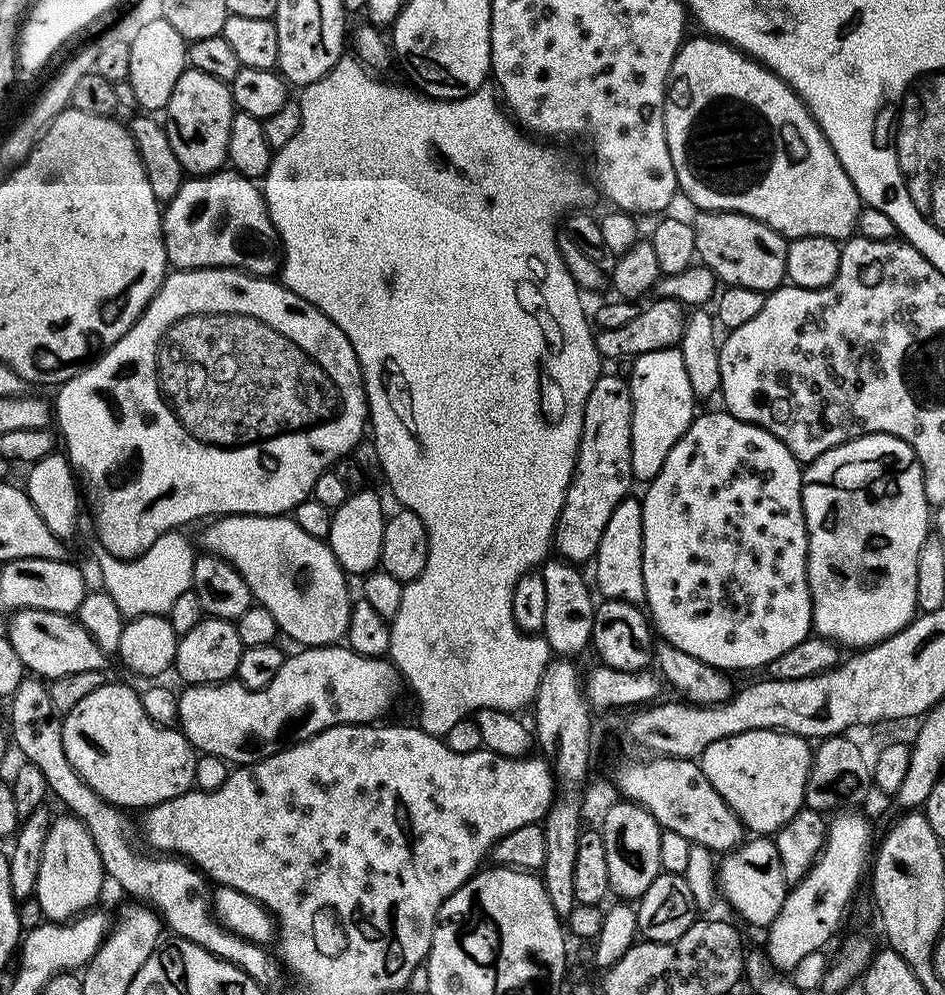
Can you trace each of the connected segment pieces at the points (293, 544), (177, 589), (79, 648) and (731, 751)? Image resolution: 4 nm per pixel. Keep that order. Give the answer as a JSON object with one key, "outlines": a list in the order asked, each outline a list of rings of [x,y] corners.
{"outlines":[[[[233,514],[213,519],[209,524],[212,525],[200,536],[201,542],[204,543],[203,551],[220,557],[220,559],[225,560],[228,564],[232,564],[234,570],[238,570],[238,574],[242,574],[246,586],[250,586],[253,601],[259,607],[270,610],[270,614],[274,614],[274,622],[278,622],[280,631],[285,637],[288,635],[290,639],[297,640],[297,645],[309,648],[317,648],[323,644],[340,644],[347,637],[350,610],[354,603],[353,597],[348,597],[349,577],[346,575],[344,569],[340,567],[340,564],[334,558],[331,548],[328,547],[325,541],[314,538],[311,534],[306,534],[306,530],[302,530],[302,526],[298,526],[298,522],[294,522],[291,515],[288,514],[281,514],[279,516],[245,516],[243,514]]],[[[173,530],[162,534],[146,554],[133,560],[114,558],[106,549],[97,547],[96,564],[100,567],[100,580],[103,591],[114,598],[114,606],[118,606],[125,618],[138,616],[167,616],[170,606],[181,594],[186,594],[192,587],[192,566],[196,562],[197,553],[192,552],[192,544],[184,537],[185,533]]],[[[18,608],[11,613],[8,620],[6,637],[13,644],[18,658],[25,669],[33,677],[43,678],[45,681],[62,678],[62,674],[78,674],[82,670],[101,670],[105,667],[106,654],[94,642],[94,638],[80,625],[79,619],[73,618],[66,612],[51,612],[50,610],[34,610],[33,608]]],[[[763,728],[746,730],[746,734],[734,734],[730,738],[710,742],[710,746],[706,746],[706,750],[699,756],[698,763],[710,786],[714,786],[714,790],[722,794],[726,806],[734,810],[734,814],[744,823],[749,833],[775,834],[782,826],[786,826],[786,822],[790,822],[790,818],[794,818],[794,814],[805,807],[804,795],[812,769],[813,751],[813,745],[803,736],[780,732],[776,728]]]]}

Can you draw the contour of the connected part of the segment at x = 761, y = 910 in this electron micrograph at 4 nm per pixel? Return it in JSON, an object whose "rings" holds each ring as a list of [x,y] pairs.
{"rings":[[[748,838],[739,848],[732,849],[718,864],[718,892],[728,899],[728,904],[748,924],[760,930],[778,918],[782,902],[790,891],[790,885],[782,874],[782,862],[776,849],[775,839]]]}

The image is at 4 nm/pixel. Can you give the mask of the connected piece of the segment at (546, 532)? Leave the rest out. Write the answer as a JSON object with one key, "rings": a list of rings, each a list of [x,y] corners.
{"rings":[[[342,58],[326,75],[318,78],[318,82],[307,84],[299,93],[298,103],[302,106],[302,126],[298,129],[298,134],[294,134],[294,138],[290,138],[290,142],[286,142],[286,146],[282,146],[273,155],[272,165],[268,167],[268,173],[264,175],[262,181],[262,191],[264,201],[268,203],[268,213],[274,222],[276,233],[280,235],[282,245],[282,283],[291,292],[298,294],[298,298],[310,302],[322,314],[326,314],[326,318],[330,318],[330,322],[334,322],[334,326],[338,326],[338,330],[342,330],[342,334],[346,334],[350,346],[354,346],[354,354],[360,363],[360,373],[364,376],[364,393],[368,399],[370,440],[376,444],[378,460],[384,471],[386,487],[388,486],[389,490],[396,495],[397,505],[400,508],[409,508],[414,514],[418,514],[418,518],[422,518],[422,526],[426,526],[428,531],[428,561],[418,578],[414,578],[404,584],[402,606],[398,610],[398,614],[390,622],[392,633],[390,634],[388,656],[392,663],[395,664],[396,671],[400,673],[403,683],[407,687],[409,684],[416,691],[417,698],[420,699],[418,727],[432,737],[443,739],[450,730],[454,730],[456,724],[461,723],[467,717],[464,716],[467,712],[475,714],[482,708],[497,708],[512,714],[517,711],[515,708],[524,708],[527,704],[529,707],[535,701],[536,688],[540,684],[540,679],[550,659],[550,649],[547,642],[544,641],[543,635],[525,634],[520,631],[520,628],[514,622],[512,595],[514,594],[514,586],[518,582],[518,578],[522,578],[527,572],[539,569],[544,561],[549,559],[550,549],[554,544],[556,523],[560,517],[562,506],[566,502],[566,490],[570,486],[572,475],[576,469],[576,451],[580,449],[580,435],[582,434],[586,398],[590,394],[590,390],[594,390],[594,382],[602,375],[602,368],[600,368],[602,357],[596,345],[594,328],[590,323],[589,313],[588,316],[584,313],[584,304],[580,301],[582,291],[575,284],[570,271],[566,270],[562,254],[559,253],[559,248],[556,245],[558,225],[573,210],[583,209],[587,205],[584,203],[591,198],[593,185],[591,183],[588,185],[554,149],[547,148],[544,145],[547,143],[533,138],[525,129],[521,128],[506,111],[505,105],[501,103],[497,93],[491,87],[485,86],[480,88],[474,94],[470,94],[461,100],[433,100],[431,96],[425,96],[411,87],[408,87],[409,89],[399,88],[396,84],[387,84],[384,80],[375,80],[371,76],[373,73],[360,60],[356,58],[348,59]]]}

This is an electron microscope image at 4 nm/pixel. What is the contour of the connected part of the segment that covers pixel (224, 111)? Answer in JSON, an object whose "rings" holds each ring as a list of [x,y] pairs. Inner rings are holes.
{"rings":[[[191,66],[185,67],[174,86],[174,94],[170,94],[166,109],[170,146],[174,146],[174,154],[178,162],[182,162],[185,173],[207,176],[225,167],[233,111],[232,89],[225,81]]]}

